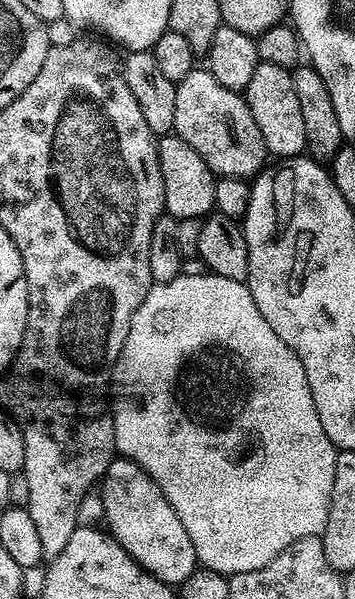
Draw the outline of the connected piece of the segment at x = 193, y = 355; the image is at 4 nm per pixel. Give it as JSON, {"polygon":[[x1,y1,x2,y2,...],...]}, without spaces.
{"polygon":[[182,274,171,282,154,283,147,298,143,298,139,310,135,310,135,318,131,318,127,342,113,367,111,411,117,452,122,457,134,460,157,483,159,490,163,490,167,502,171,502,175,514,179,514,179,522,183,522,187,535,191,537,198,565,228,578,234,574,259,570,267,566,271,558,279,558,279,554,283,554,287,546,299,542,299,538,320,536,324,532,331,486,335,486,335,462,339,450,331,438,327,438,327,430,323,430,323,422,319,422,319,414,315,414,315,398,311,398,311,386,307,386,303,362,299,362,291,346,287,346,283,338,271,330,267,318,259,314,259,306,255,306,255,298,251,298,248,283,212,274,204,275]]}

